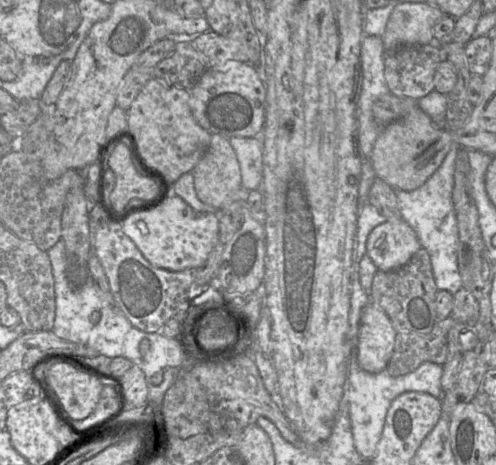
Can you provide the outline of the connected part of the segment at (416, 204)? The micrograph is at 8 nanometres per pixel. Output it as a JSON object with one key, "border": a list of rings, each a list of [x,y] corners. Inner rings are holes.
{"border":[[[453,144],[438,169],[419,188],[412,191],[395,189],[402,219],[414,230],[421,247],[423,247],[430,256],[433,277],[438,290],[446,290],[452,295],[463,287],[457,264],[458,230],[455,210],[452,202],[455,160],[458,151],[461,148],[462,147],[460,145]]]}

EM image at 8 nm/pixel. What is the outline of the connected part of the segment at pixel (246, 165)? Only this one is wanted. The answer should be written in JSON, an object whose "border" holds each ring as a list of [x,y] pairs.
{"border":[[[263,130],[256,137],[228,139],[235,151],[241,174],[241,186],[247,190],[261,190],[263,182]]]}

